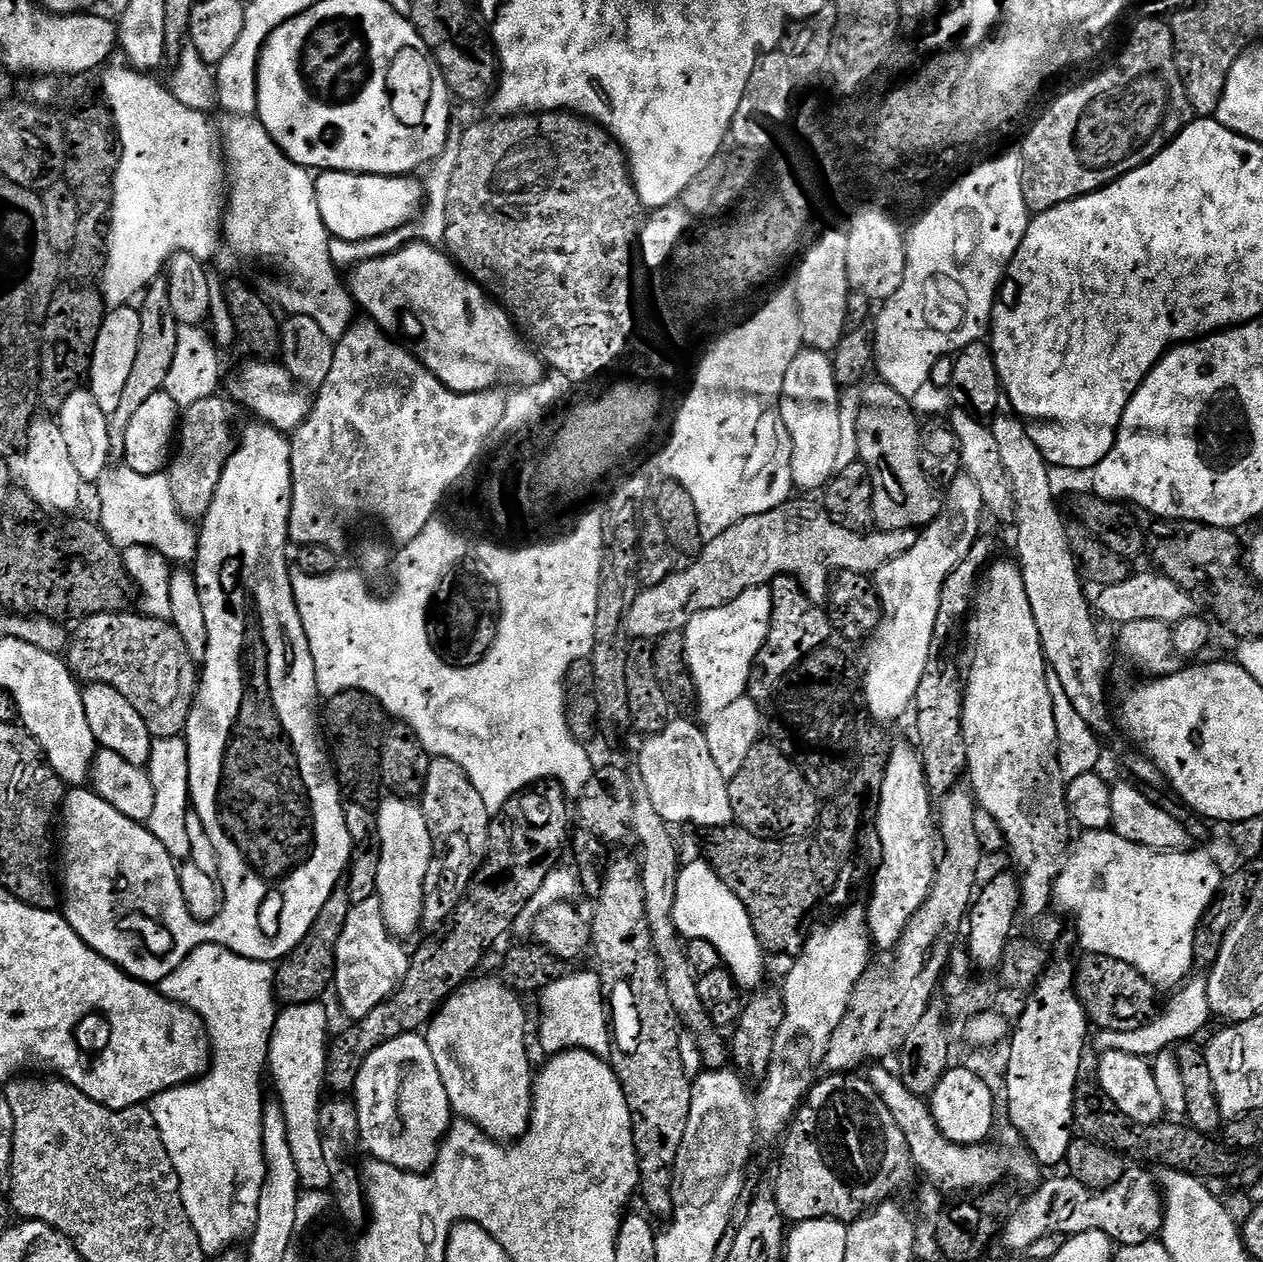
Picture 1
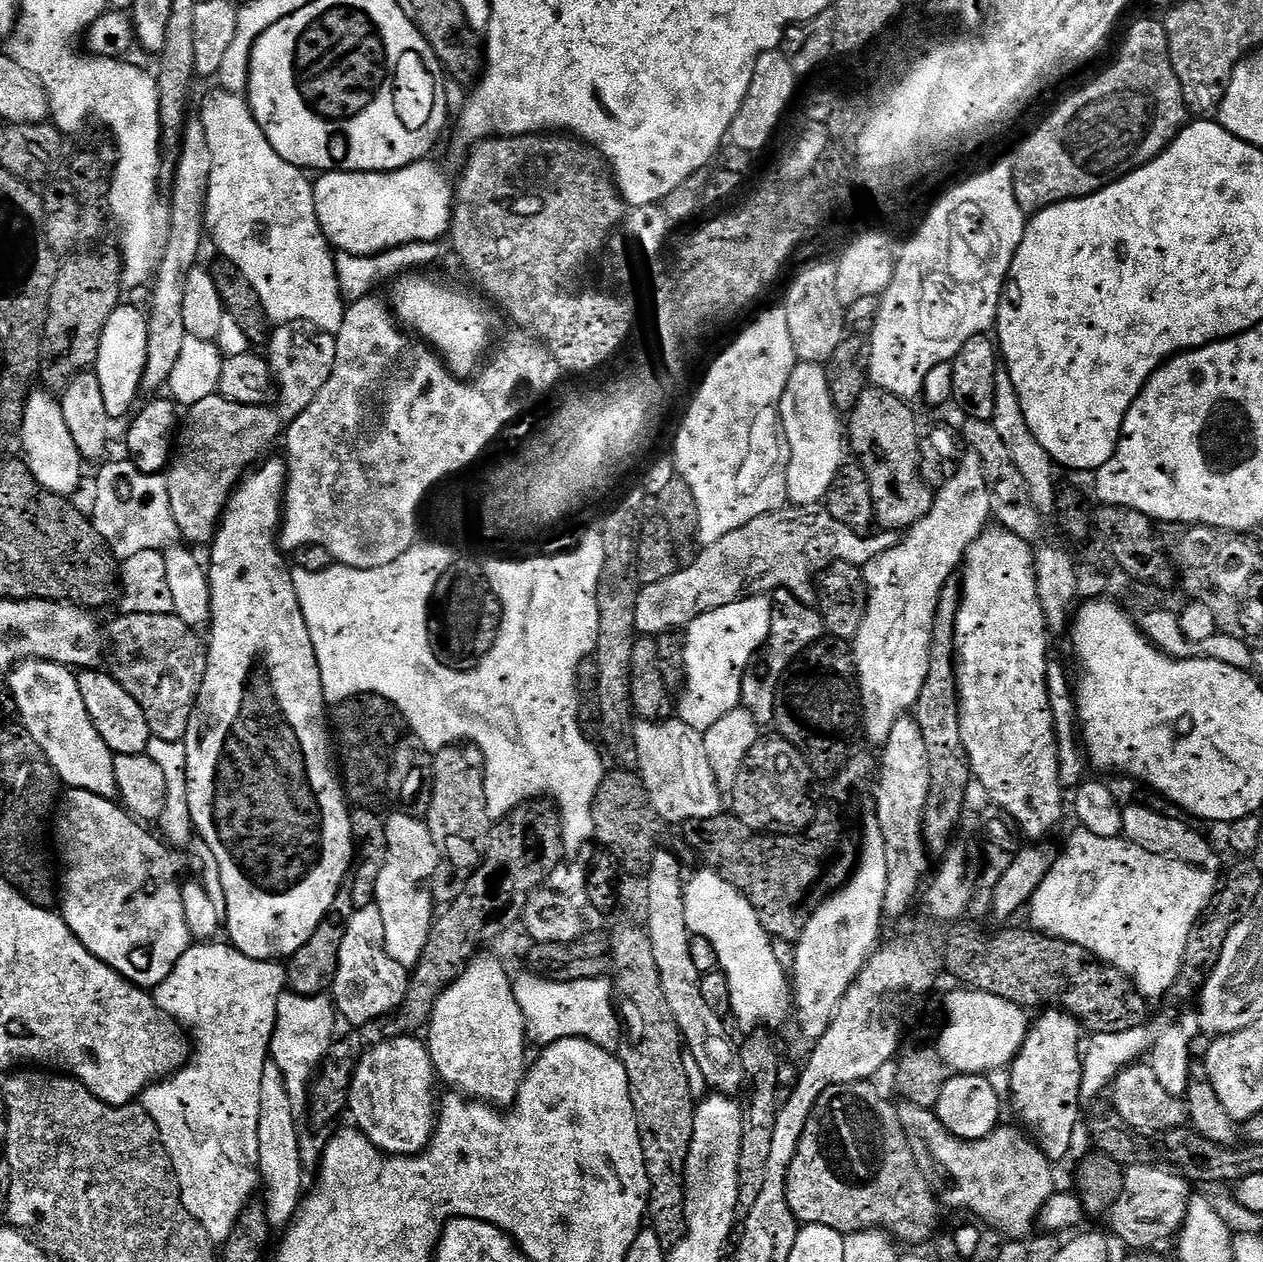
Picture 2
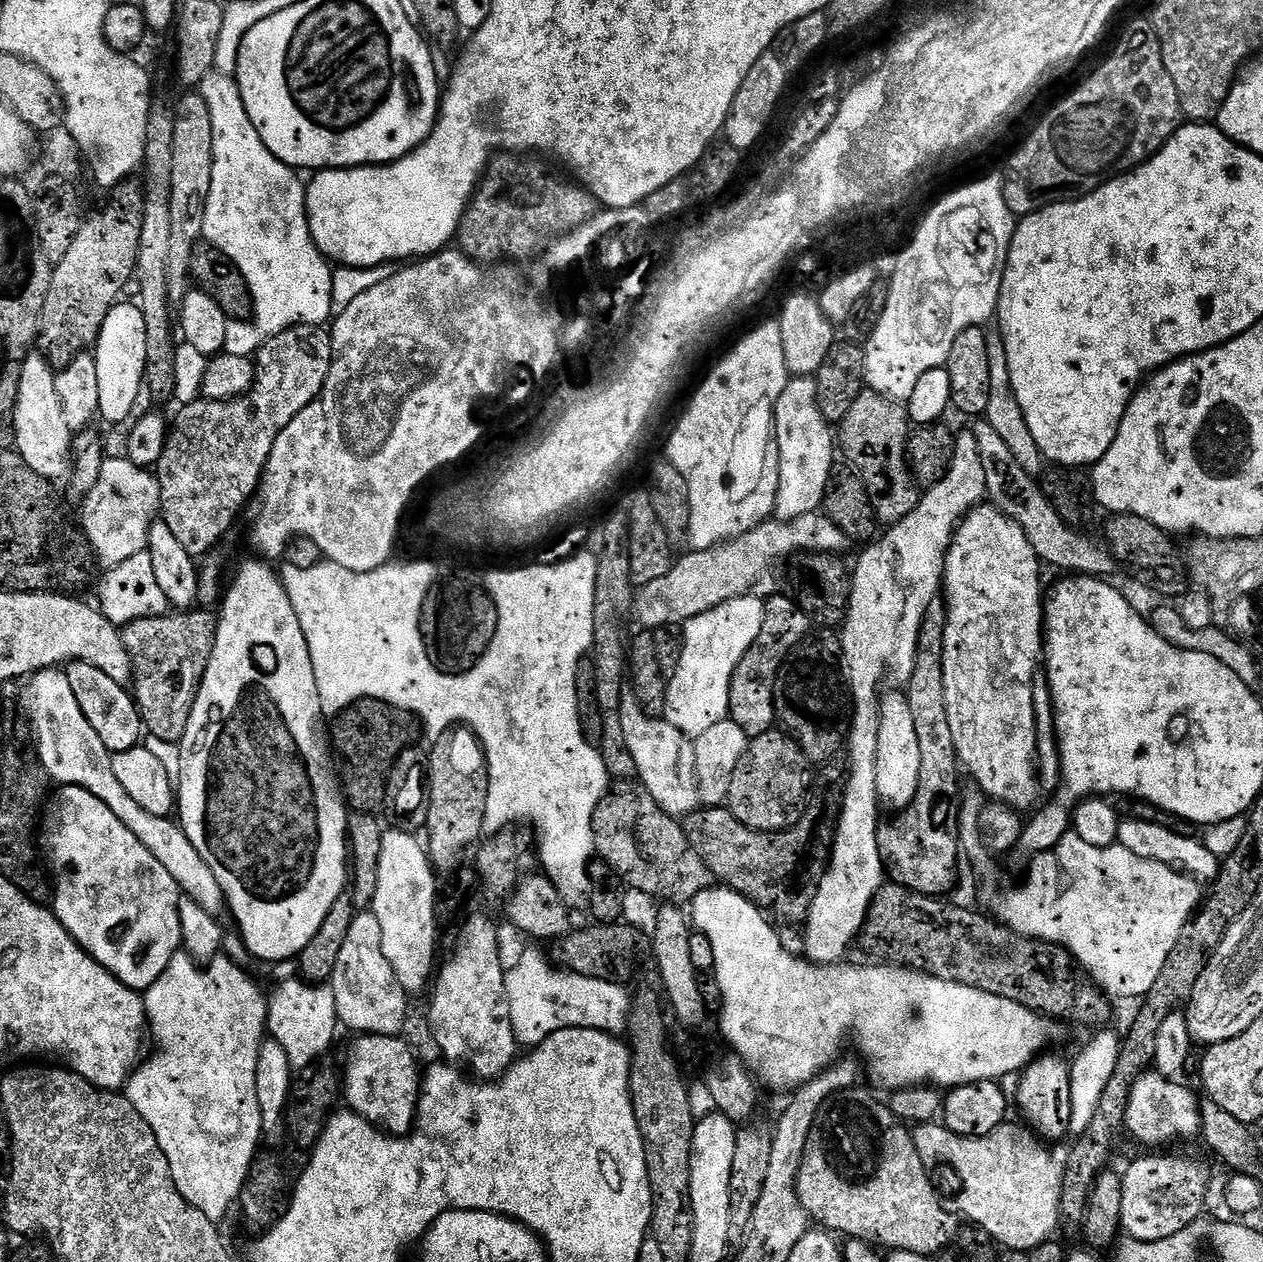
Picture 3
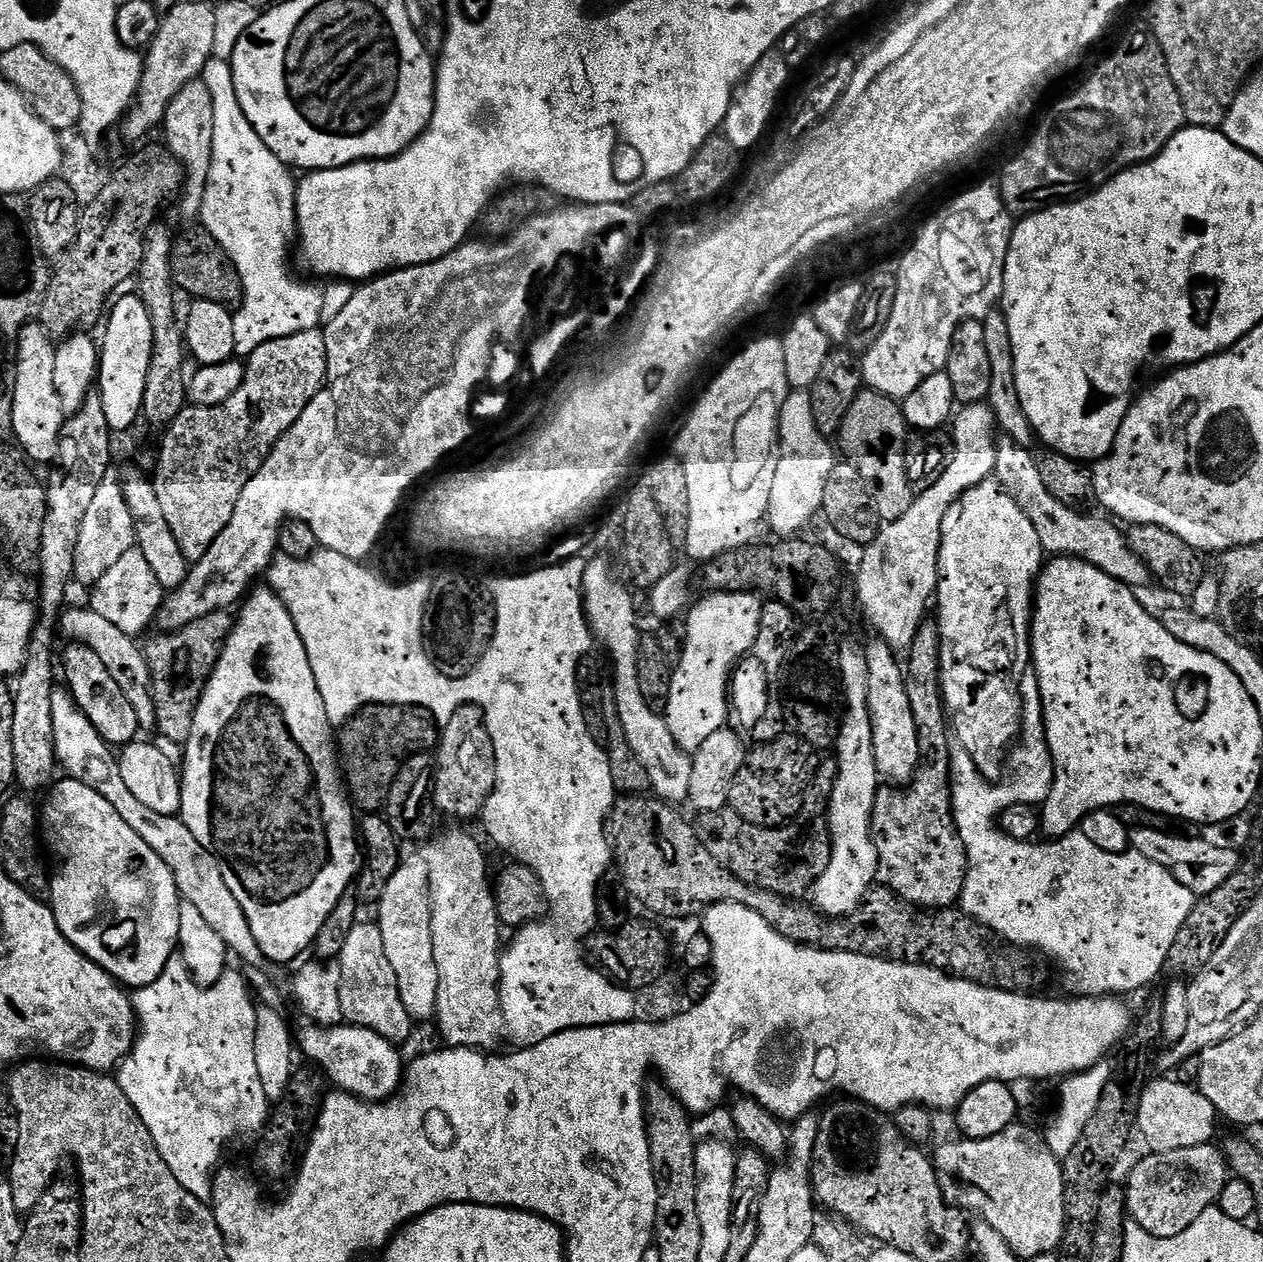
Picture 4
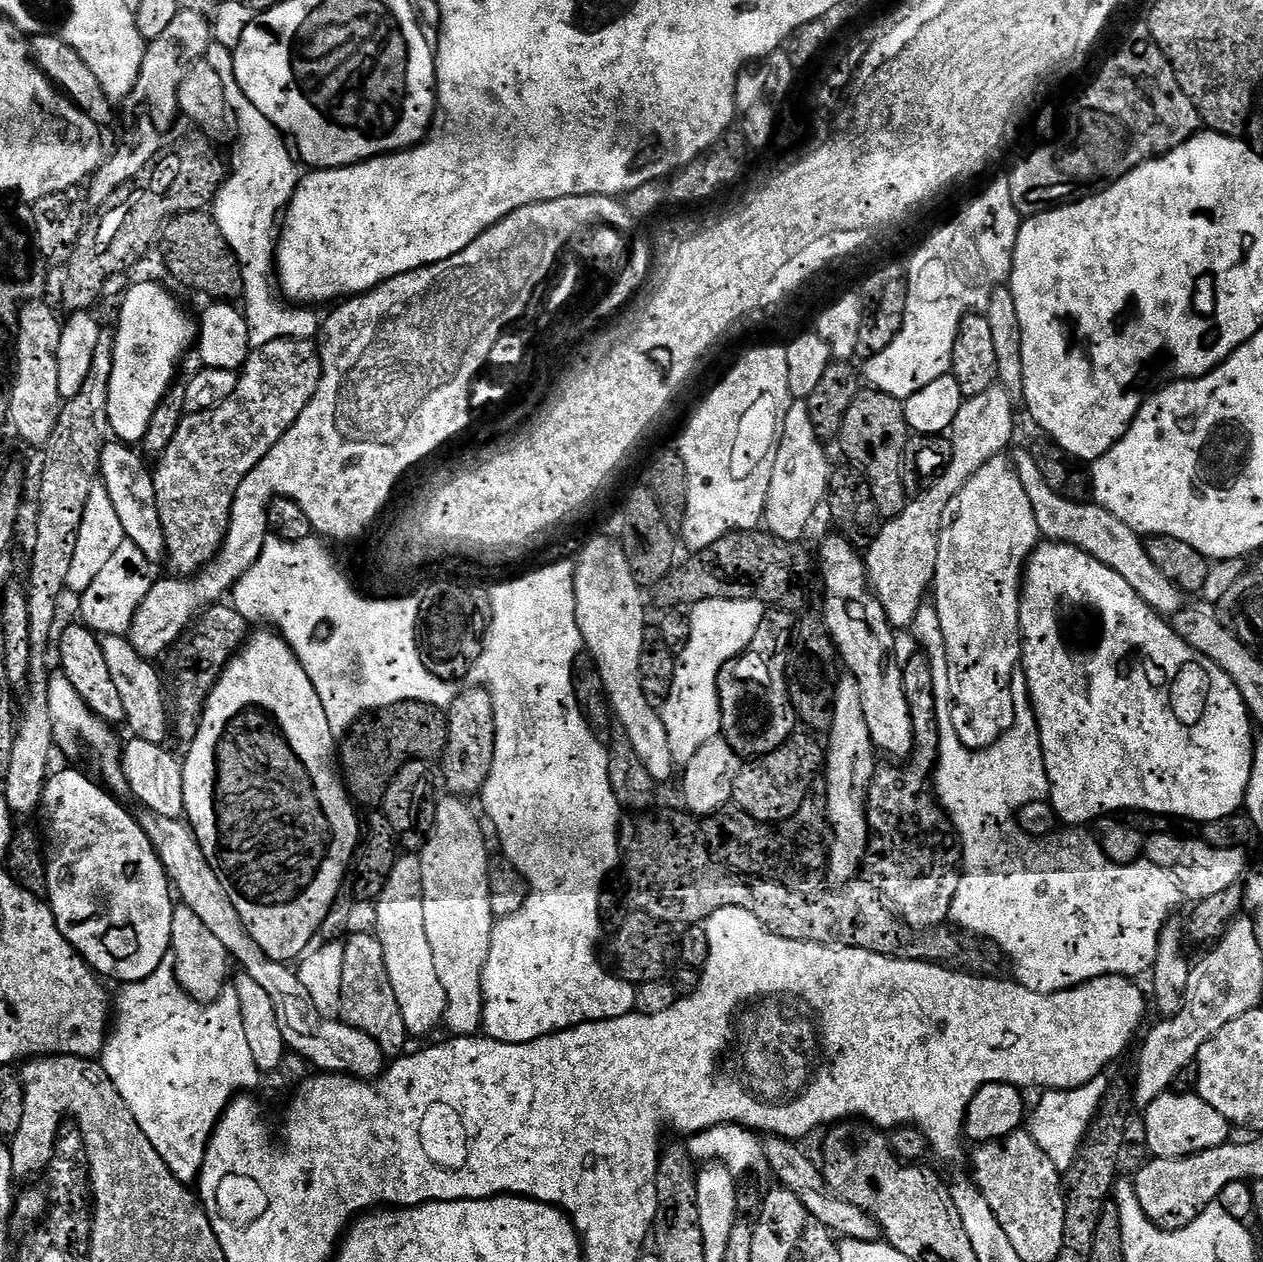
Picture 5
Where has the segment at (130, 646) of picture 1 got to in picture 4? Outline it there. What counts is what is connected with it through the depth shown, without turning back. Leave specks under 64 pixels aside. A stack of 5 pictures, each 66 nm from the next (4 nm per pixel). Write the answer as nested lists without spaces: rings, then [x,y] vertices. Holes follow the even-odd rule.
[[[231,611],[206,614],[198,622],[171,634],[156,634],[149,644],[143,645],[148,658],[148,669],[152,675],[152,697],[156,703],[156,728],[159,735],[170,738],[170,742],[187,744],[190,730],[194,730],[194,714],[204,692],[204,685],[212,677],[220,650],[228,635],[232,633],[234,616]]]

